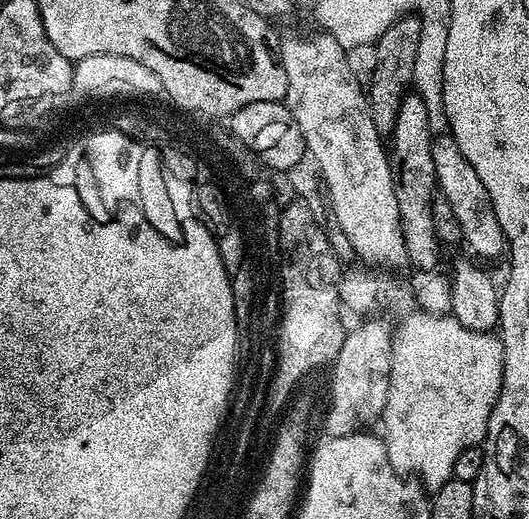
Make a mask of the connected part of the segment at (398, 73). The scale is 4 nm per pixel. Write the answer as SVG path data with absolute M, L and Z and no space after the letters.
M406 16L400 18L395 24L391 24L391 28L387 28L383 32L383 36L379 36L376 40L377 59L373 62L373 83L367 86L367 97L371 120L377 131L383 136L392 135L401 101L405 98L407 87L413 81L415 56L419 52L420 35L420 17Z

